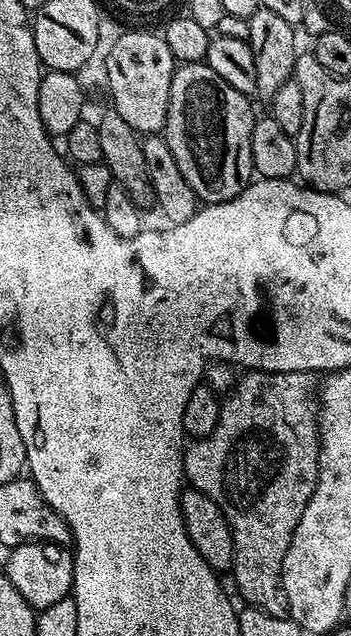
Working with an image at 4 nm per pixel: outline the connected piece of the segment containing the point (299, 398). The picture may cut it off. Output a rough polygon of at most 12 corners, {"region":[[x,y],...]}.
{"region":[[246,371],[183,456],[276,616],[319,479],[314,373]]}

